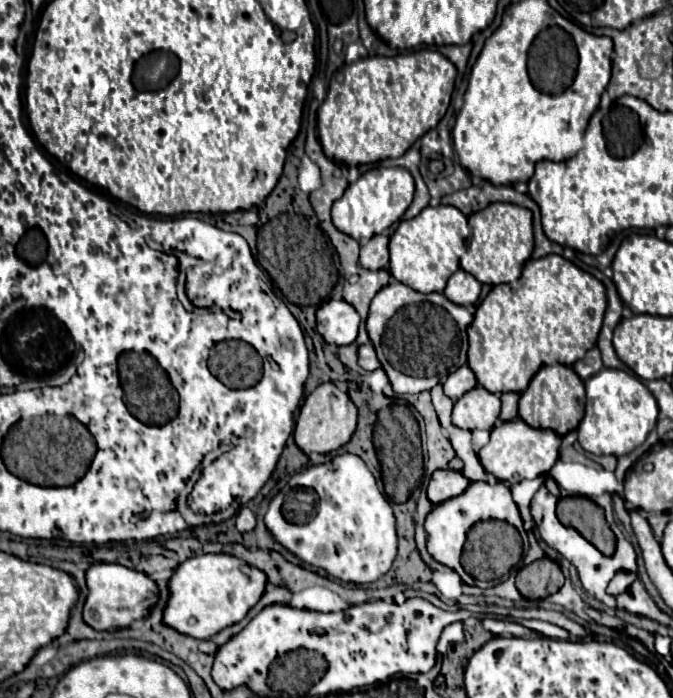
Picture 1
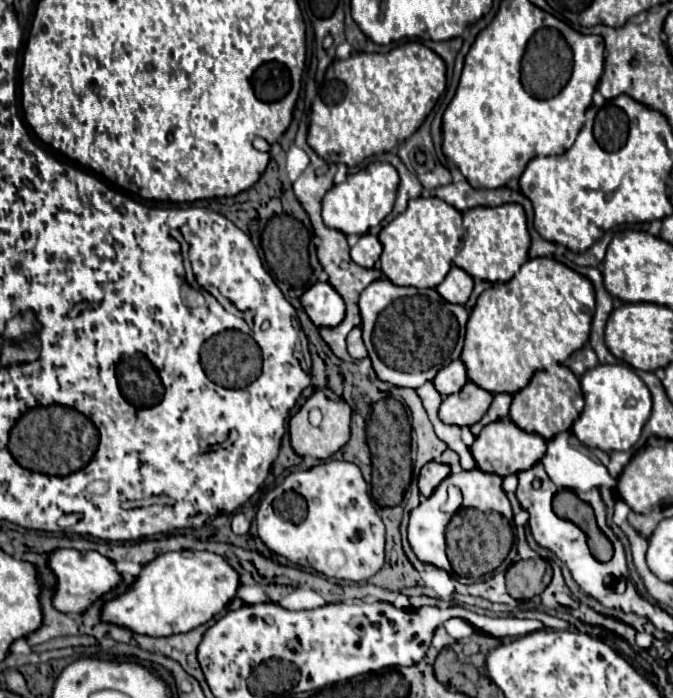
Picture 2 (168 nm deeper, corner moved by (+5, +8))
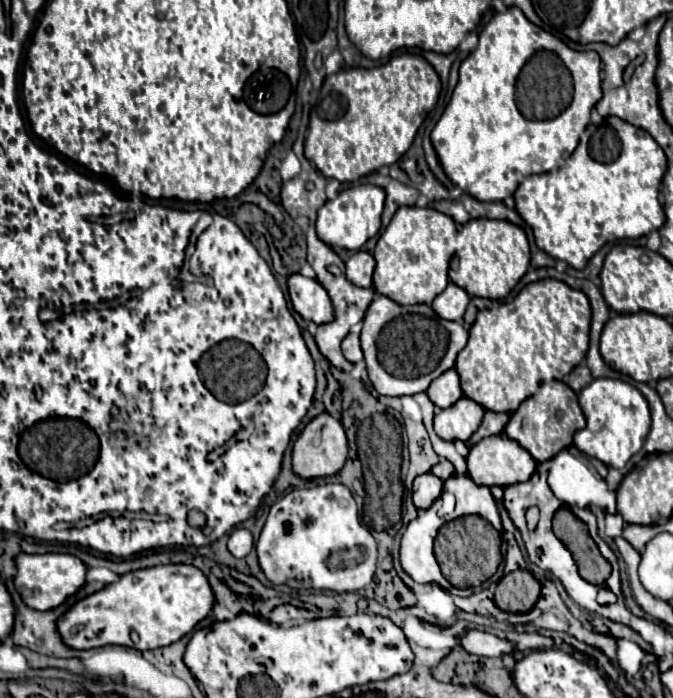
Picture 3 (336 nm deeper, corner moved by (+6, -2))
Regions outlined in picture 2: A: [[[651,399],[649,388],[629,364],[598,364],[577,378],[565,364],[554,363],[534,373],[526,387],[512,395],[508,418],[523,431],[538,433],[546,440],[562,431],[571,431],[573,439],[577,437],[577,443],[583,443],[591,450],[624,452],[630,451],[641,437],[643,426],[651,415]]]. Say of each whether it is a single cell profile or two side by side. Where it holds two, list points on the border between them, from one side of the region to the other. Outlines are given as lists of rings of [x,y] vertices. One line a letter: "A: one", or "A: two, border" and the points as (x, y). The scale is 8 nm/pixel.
A: two, border (580, 378), (579, 384), (583, 397), (583, 406), (572, 423), (571, 430)

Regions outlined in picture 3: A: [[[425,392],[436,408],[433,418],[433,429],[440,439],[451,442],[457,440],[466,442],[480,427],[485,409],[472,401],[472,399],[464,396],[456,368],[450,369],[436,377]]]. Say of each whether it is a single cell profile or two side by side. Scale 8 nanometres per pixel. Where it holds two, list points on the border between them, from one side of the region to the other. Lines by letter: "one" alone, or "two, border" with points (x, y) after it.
A: two, border (463, 396), (449, 406), (436, 409)

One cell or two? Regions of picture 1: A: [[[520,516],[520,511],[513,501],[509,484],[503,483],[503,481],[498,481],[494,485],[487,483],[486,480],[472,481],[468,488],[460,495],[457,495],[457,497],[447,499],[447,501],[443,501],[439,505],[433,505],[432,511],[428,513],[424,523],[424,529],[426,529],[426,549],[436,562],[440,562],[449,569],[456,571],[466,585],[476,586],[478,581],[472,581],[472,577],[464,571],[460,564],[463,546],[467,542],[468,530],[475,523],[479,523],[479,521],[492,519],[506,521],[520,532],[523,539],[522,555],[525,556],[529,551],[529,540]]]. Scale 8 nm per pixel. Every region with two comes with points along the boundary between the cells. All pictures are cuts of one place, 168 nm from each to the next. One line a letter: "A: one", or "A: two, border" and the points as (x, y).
A: one

